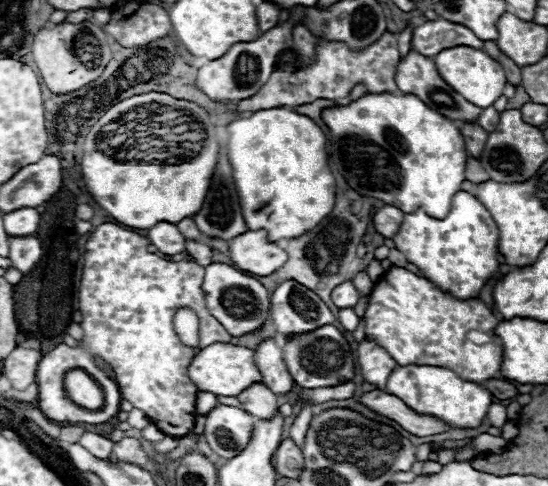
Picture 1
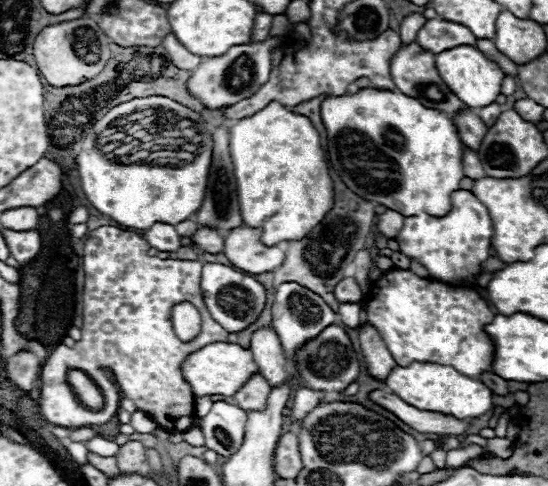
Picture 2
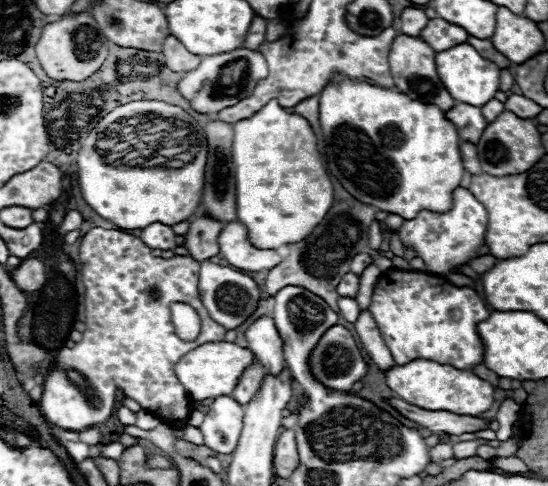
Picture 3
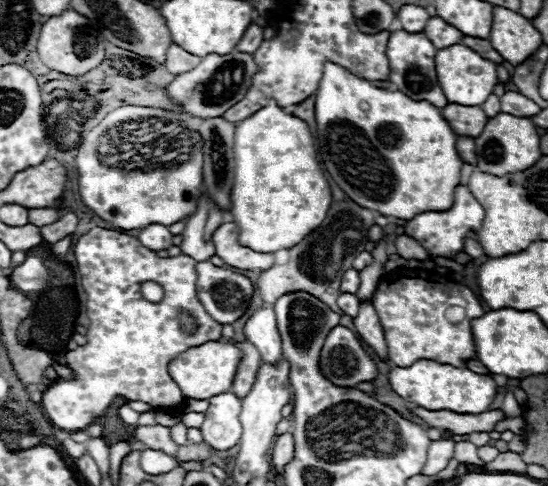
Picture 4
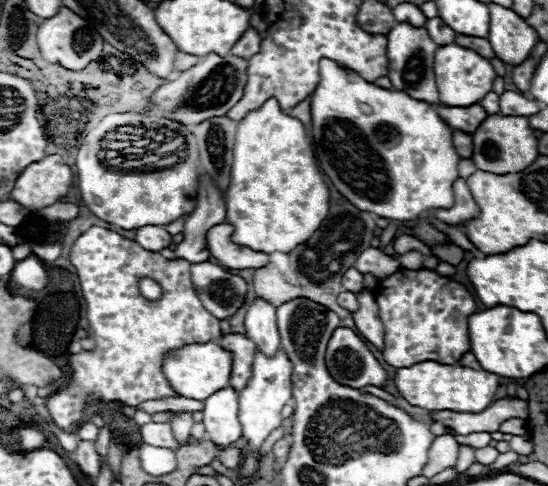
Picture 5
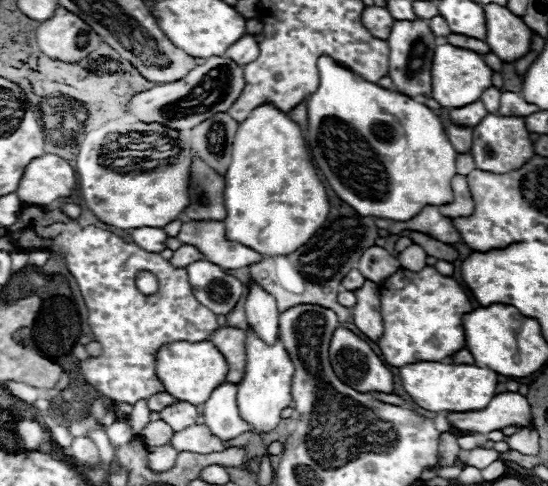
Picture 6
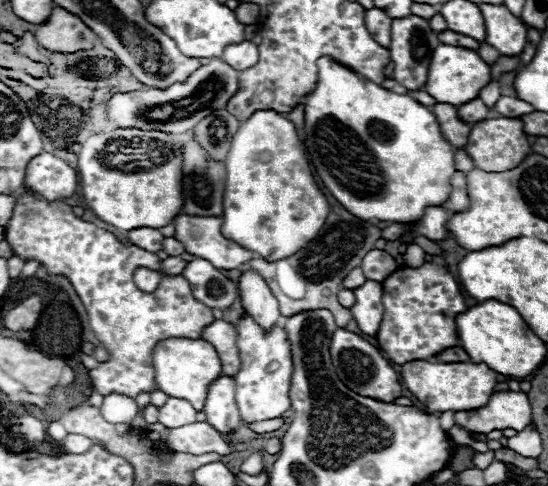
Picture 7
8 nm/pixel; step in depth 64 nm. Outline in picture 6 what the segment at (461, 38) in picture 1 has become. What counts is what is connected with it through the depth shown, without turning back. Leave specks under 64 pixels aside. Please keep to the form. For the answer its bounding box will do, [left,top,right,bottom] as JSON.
[428,16,452,36]

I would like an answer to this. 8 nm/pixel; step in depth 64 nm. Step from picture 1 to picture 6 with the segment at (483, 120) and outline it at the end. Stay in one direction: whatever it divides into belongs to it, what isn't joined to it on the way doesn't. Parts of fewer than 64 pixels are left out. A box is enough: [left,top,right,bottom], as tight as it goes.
[480,86,502,112]

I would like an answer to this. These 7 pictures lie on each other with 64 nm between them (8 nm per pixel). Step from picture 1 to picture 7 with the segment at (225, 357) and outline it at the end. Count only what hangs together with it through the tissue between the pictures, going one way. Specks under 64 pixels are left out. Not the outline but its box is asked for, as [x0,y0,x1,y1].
[152,338,222,412]

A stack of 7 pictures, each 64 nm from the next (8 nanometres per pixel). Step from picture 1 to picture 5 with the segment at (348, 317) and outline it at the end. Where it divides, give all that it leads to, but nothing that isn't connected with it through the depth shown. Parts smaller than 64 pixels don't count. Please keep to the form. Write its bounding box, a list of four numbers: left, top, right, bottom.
[338,292,358,312]

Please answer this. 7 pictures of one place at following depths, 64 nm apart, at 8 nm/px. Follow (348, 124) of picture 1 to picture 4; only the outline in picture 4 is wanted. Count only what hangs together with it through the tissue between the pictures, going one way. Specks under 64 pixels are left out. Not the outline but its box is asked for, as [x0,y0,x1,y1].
[314,62,462,220]

